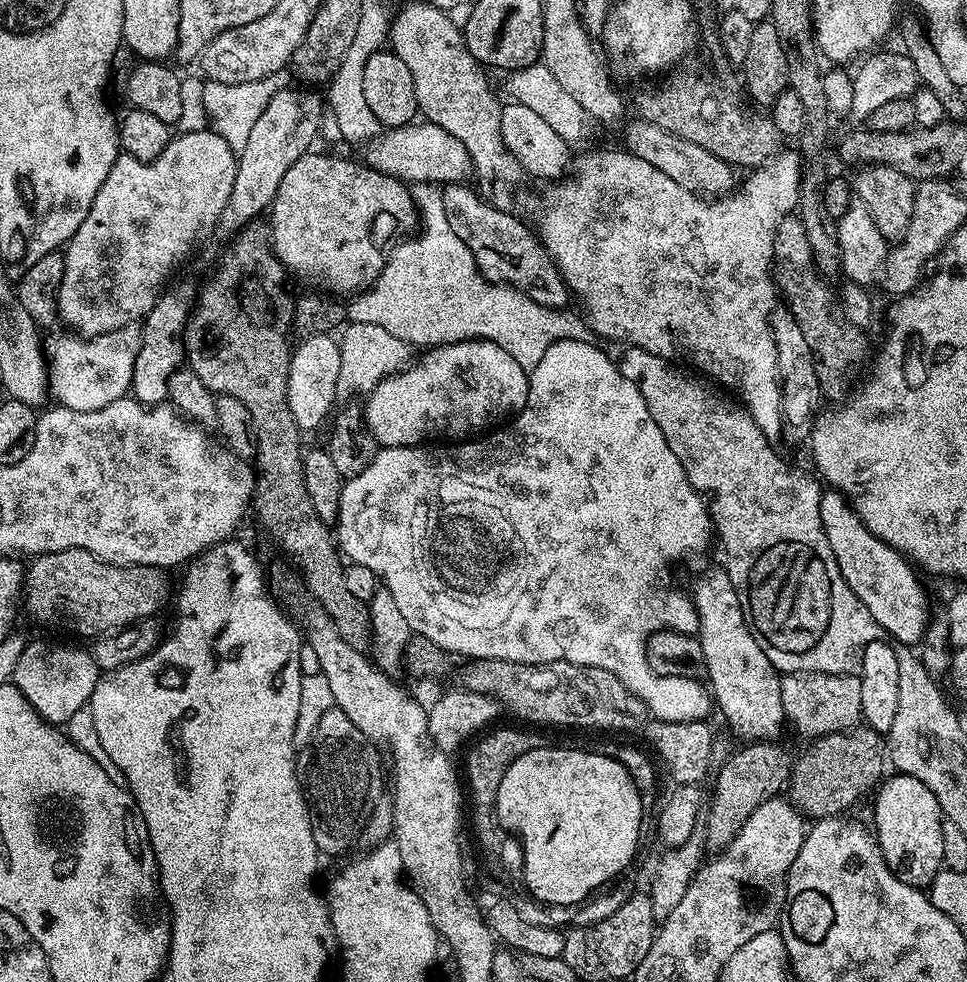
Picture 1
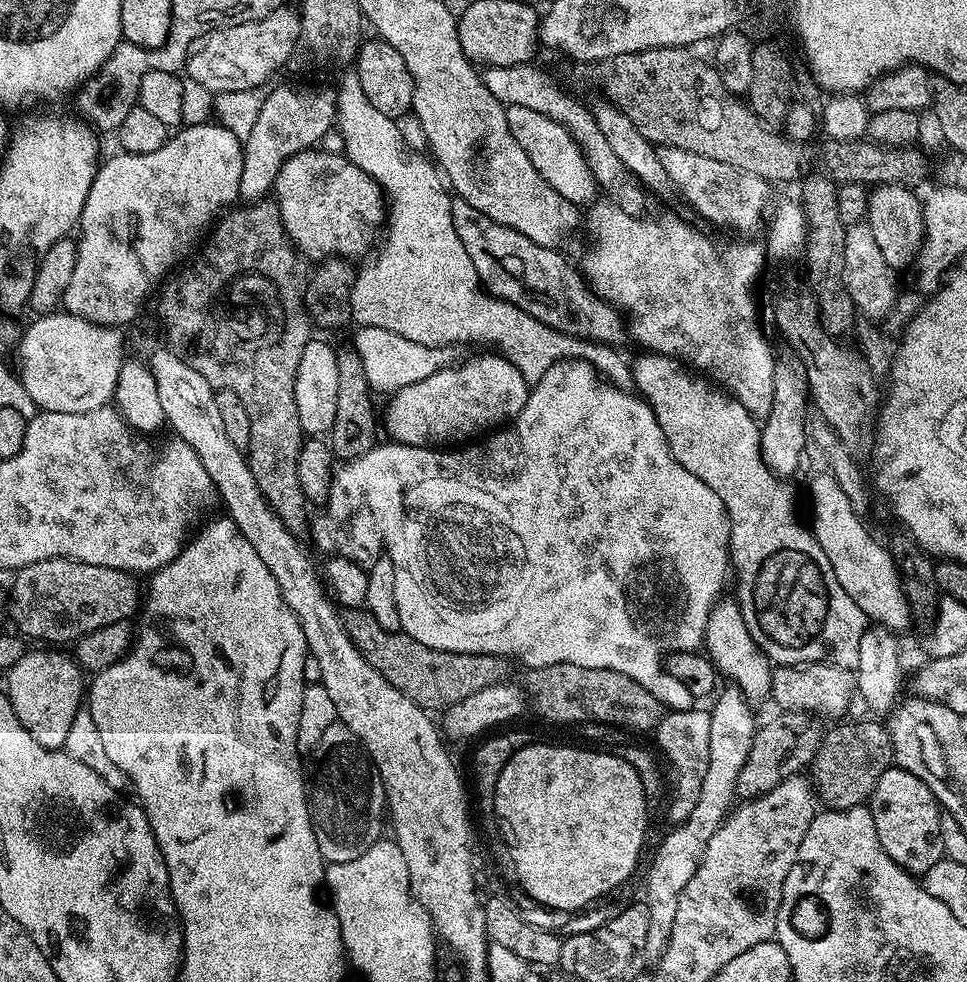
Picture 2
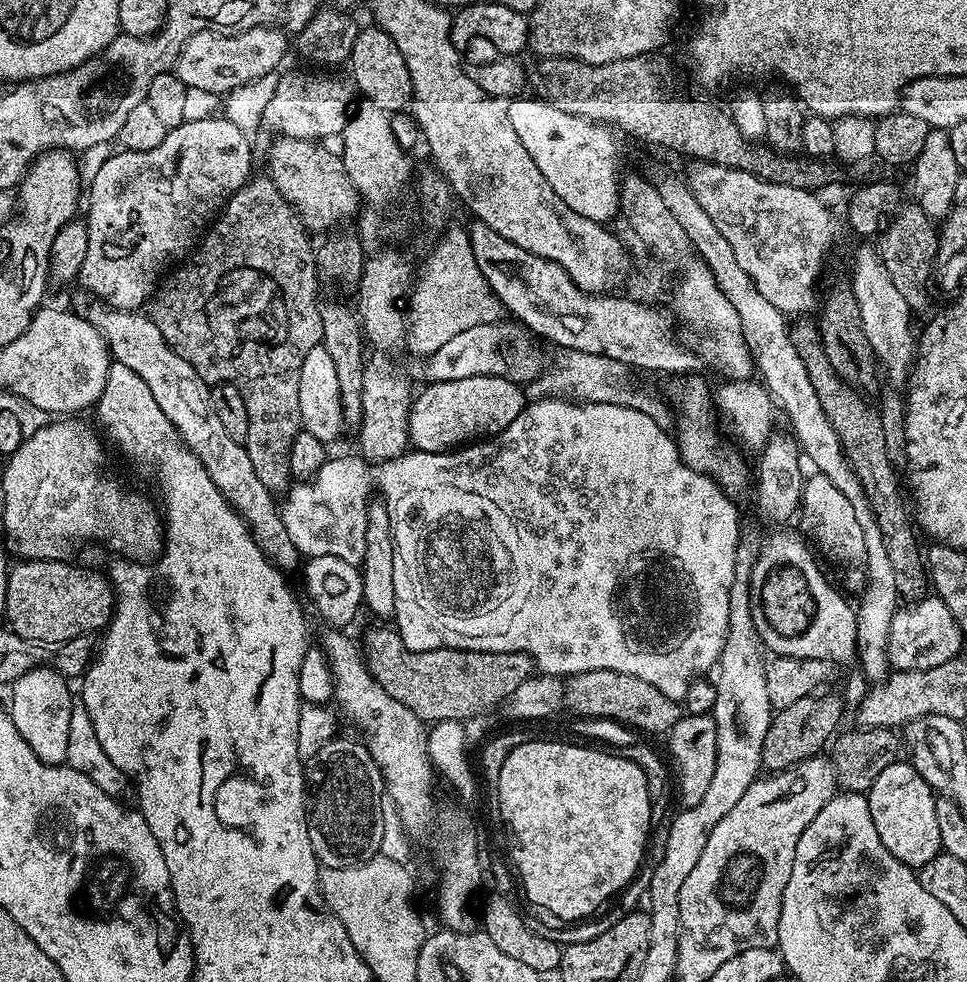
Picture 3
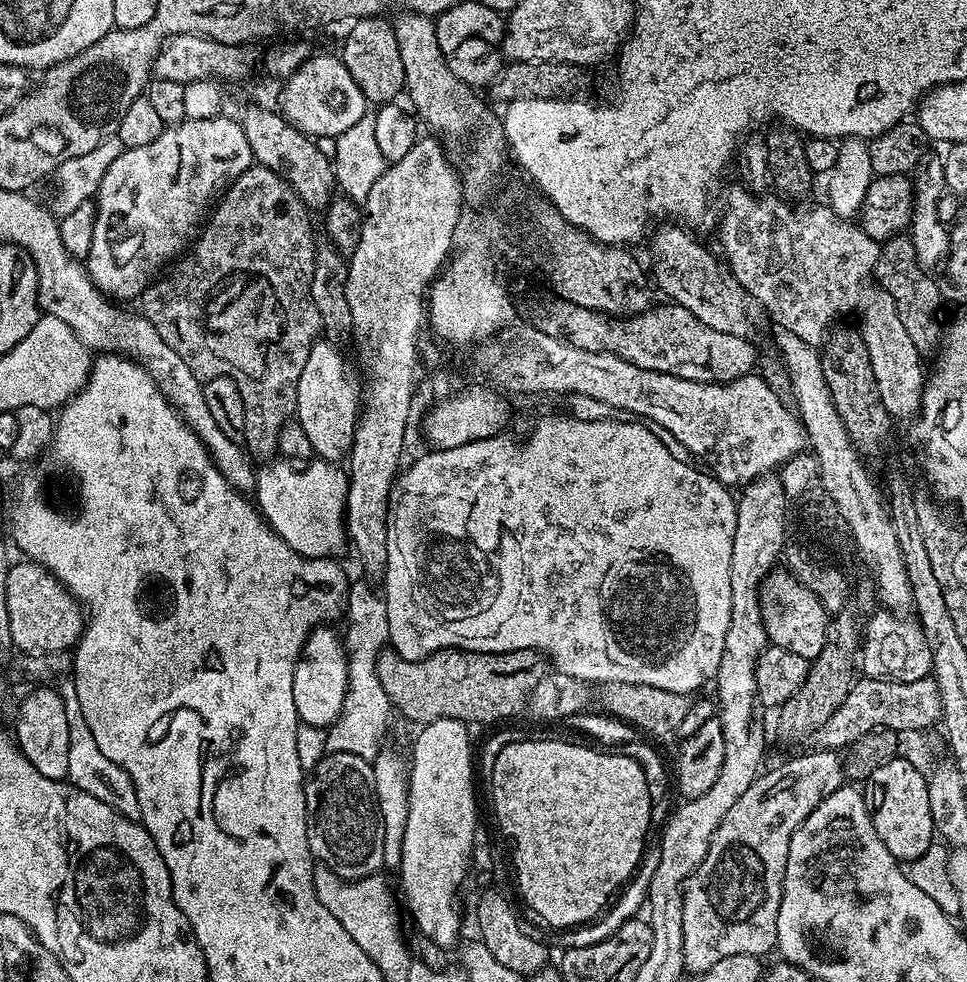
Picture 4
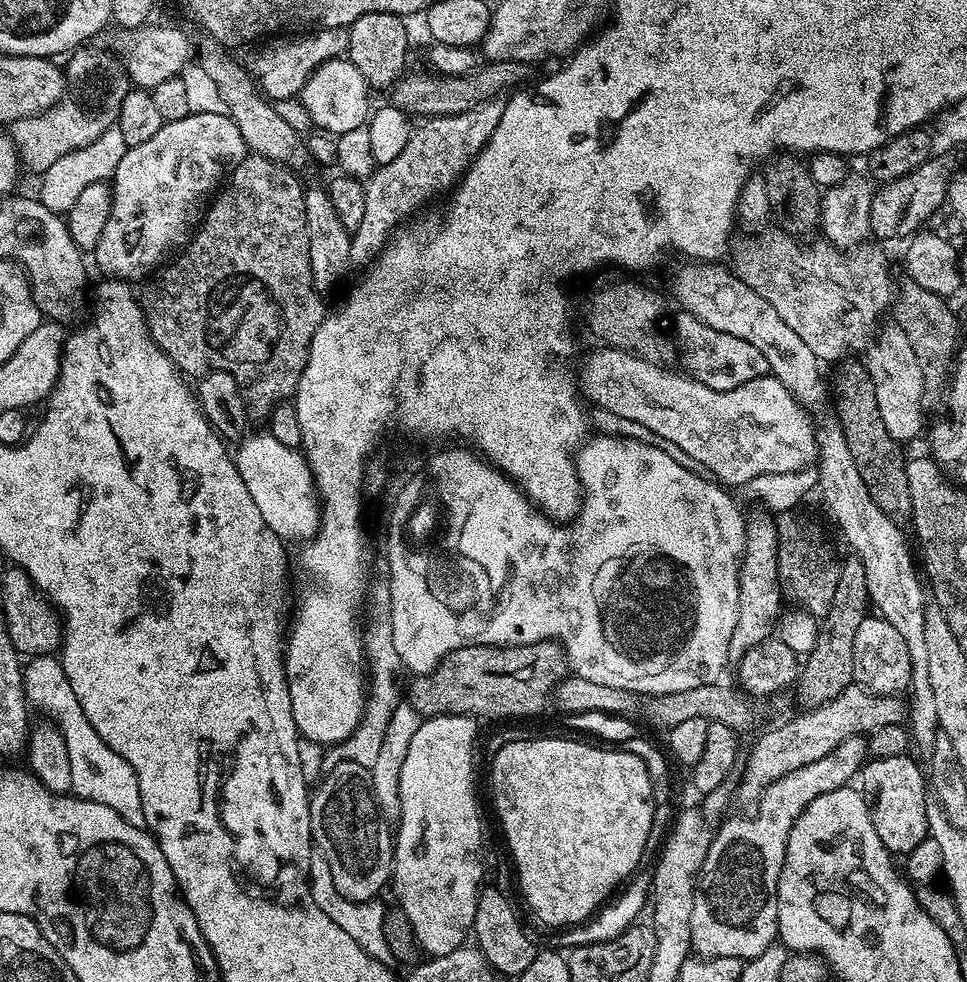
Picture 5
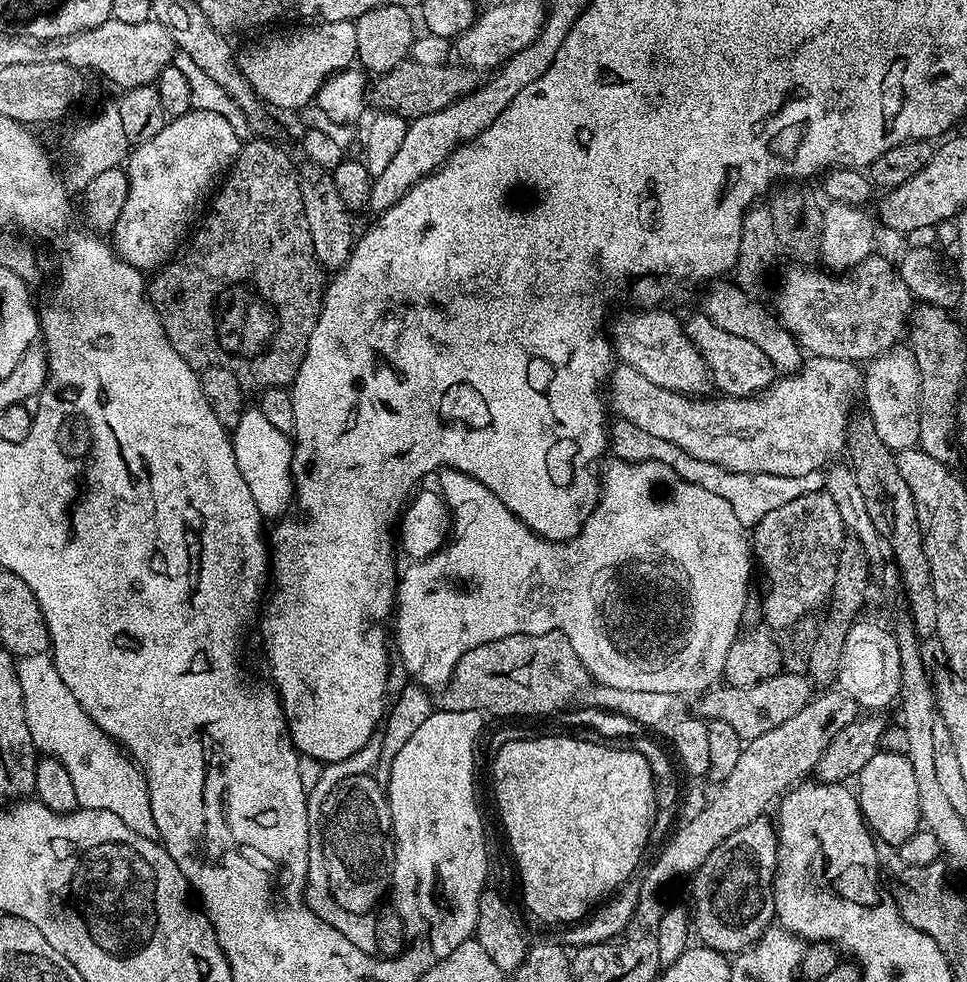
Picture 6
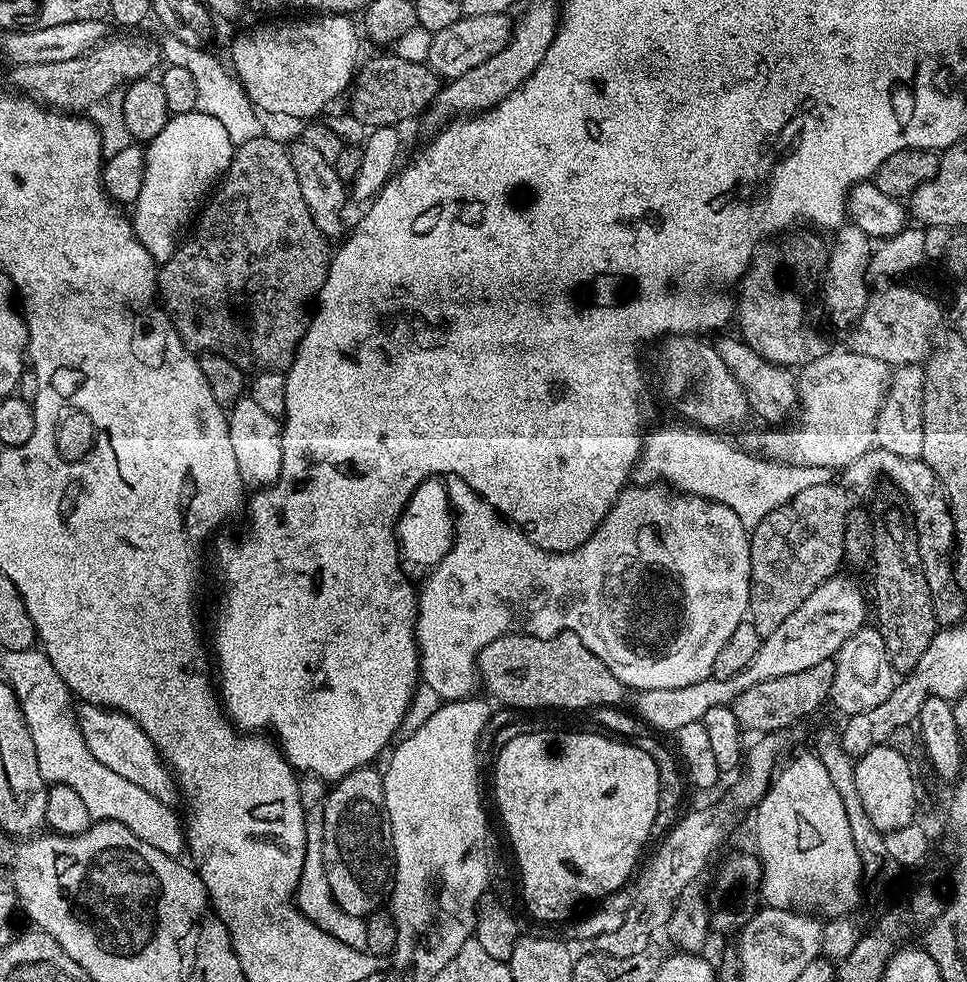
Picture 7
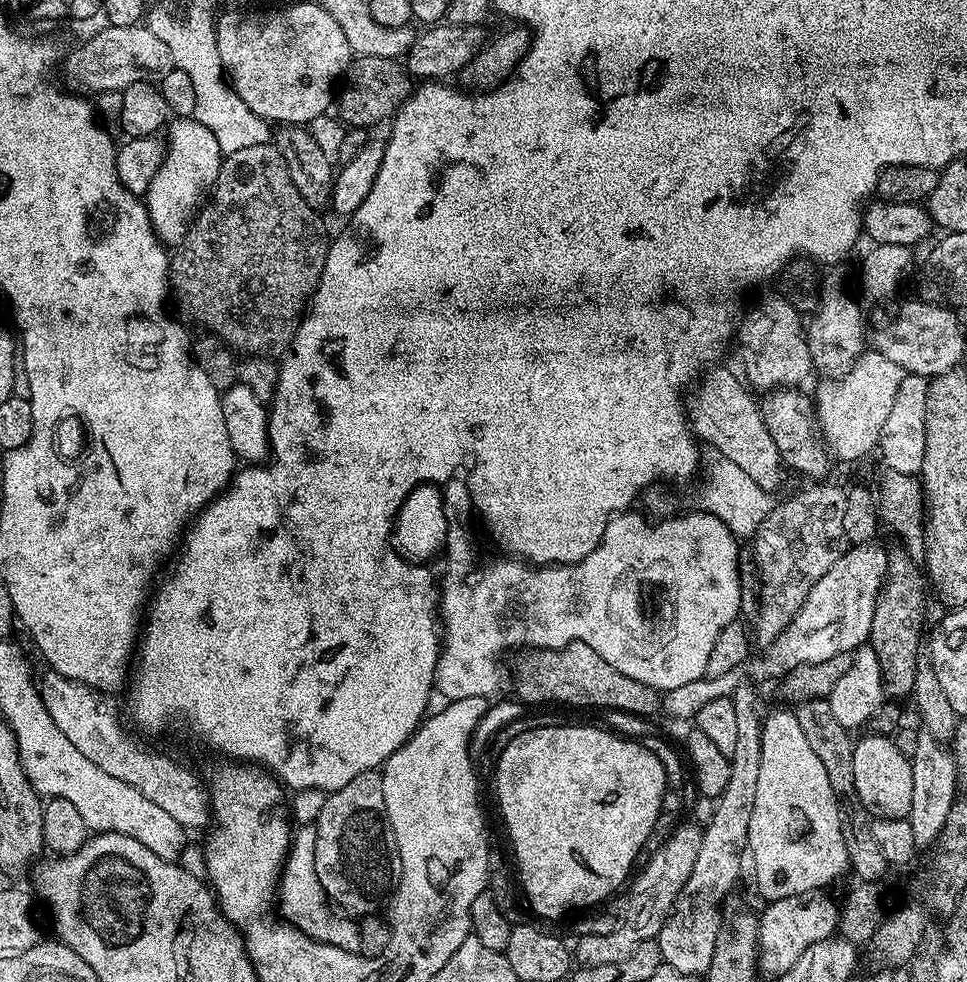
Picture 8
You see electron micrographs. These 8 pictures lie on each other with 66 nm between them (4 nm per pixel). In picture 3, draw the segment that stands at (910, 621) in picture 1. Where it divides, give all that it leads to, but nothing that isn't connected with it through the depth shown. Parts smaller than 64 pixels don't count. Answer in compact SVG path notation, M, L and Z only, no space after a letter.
M819 473L805 479L801 487L799 520L801 535L811 541L815 549L818 552L820 550L828 559L846 568L858 567L859 569L865 565L862 526L859 525L858 518L855 517L851 503L843 497L842 492L830 478Z

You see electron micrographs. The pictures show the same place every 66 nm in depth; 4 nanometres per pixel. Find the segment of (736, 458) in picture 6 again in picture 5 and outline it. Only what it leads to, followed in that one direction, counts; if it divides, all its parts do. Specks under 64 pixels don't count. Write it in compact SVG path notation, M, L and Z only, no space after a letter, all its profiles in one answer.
M607 346L600 348L585 358L580 376L578 372L578 384L583 397L587 401L589 399L591 405L618 418L628 418L646 426L646 430L652 432L657 441L671 446L681 457L689 456L684 458L693 465L701 464L696 466L715 477L721 485L743 486L759 475L790 474L817 463L816 424L808 417L809 409L799 404L776 376L769 374L754 378L754 382L746 382L746 386L734 386L734 390L710 390L710 386L693 380L691 376L679 371L668 372L672 370L665 370L635 352L623 352L620 348Z

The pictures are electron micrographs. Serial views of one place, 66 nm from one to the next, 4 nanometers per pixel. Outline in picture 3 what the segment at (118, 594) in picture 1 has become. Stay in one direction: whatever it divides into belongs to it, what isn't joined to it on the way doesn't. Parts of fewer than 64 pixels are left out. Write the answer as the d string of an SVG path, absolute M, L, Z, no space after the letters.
M61 558L58 560L26 560L21 559L20 564L13 563L8 573L8 585L6 586L6 610L3 615L6 617L7 627L11 628L13 632L17 632L22 638L34 641L35 644L41 646L55 646L66 642L70 638L78 638L85 634L96 634L101 630L107 629L111 623L112 614L116 611L116 594L112 591L112 582L108 579L107 575L96 572L83 572L80 568L75 568L72 564L67 564L67 559Z

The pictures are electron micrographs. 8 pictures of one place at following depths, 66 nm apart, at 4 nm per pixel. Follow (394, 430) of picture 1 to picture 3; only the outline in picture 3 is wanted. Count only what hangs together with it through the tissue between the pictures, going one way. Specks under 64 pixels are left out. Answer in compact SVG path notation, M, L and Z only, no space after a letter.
M504 376L458 378L458 382L429 384L415 393L408 412L408 439L417 452L447 452L469 442L497 436L518 414L522 414L526 397L519 383Z

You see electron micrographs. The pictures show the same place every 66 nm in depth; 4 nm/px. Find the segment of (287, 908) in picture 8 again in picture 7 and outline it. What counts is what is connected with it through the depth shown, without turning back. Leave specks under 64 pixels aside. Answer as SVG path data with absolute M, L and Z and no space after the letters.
M323 807L307 809L304 817L306 822L306 856L302 862L302 874L296 887L296 907L314 926L326 930L338 942L346 942L346 946L351 948L366 949L366 926L365 917L346 914L342 906L332 897L330 886L326 882L326 870L324 869L324 859L322 858L322 846L324 845L324 809Z

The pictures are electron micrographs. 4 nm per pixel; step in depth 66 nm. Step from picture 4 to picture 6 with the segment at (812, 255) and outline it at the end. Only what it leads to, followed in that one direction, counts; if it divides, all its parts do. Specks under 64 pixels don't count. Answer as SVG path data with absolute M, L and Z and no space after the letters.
M880 255L867 256L847 274L833 274L816 266L788 266L792 268L786 269L780 280L775 311L780 324L795 336L805 353L867 362L892 351L905 339L914 297L906 290L897 265Z

